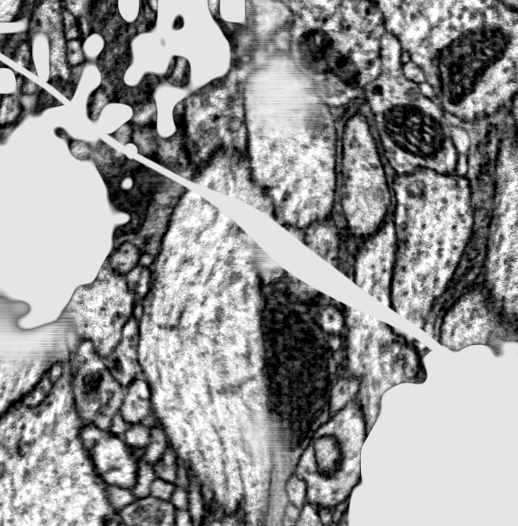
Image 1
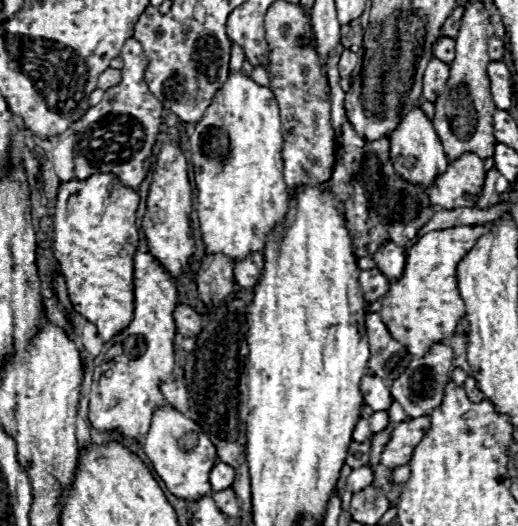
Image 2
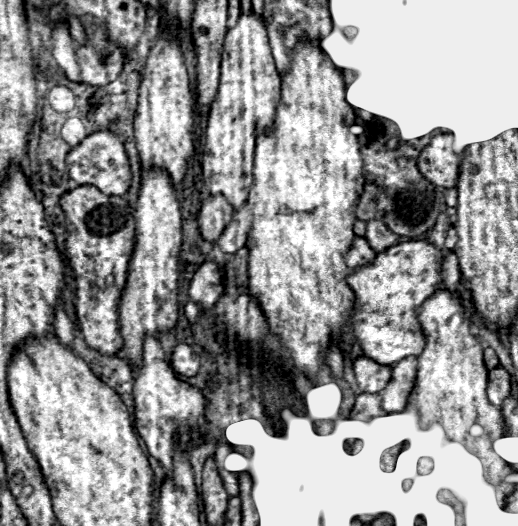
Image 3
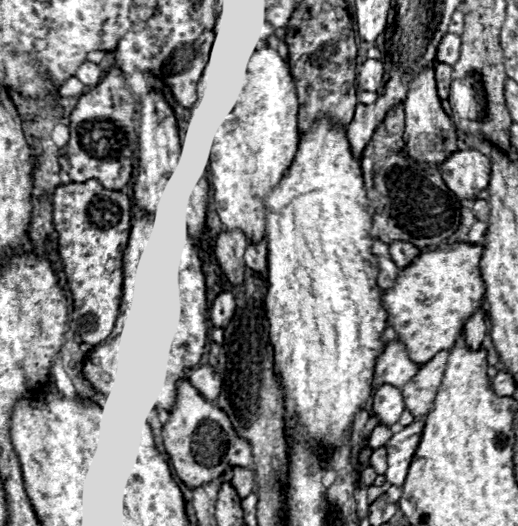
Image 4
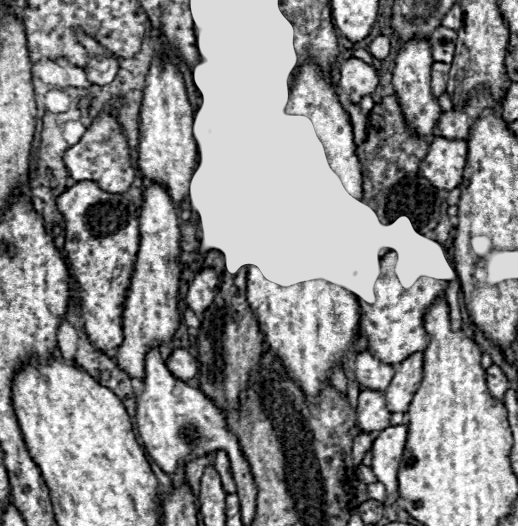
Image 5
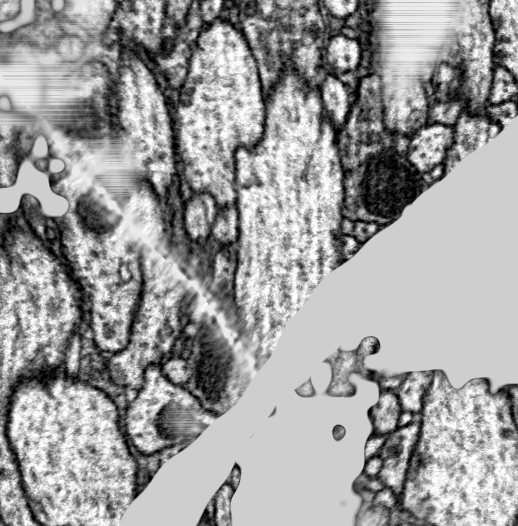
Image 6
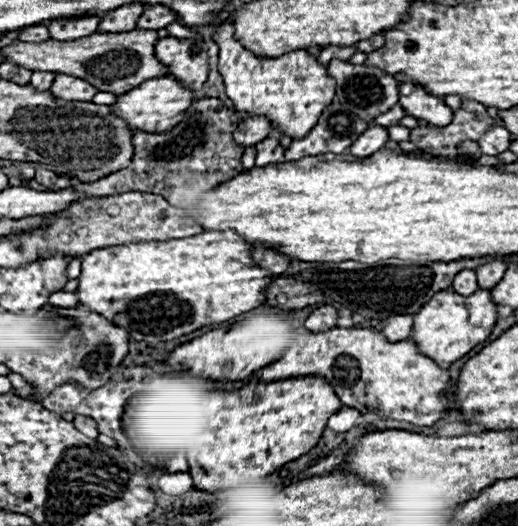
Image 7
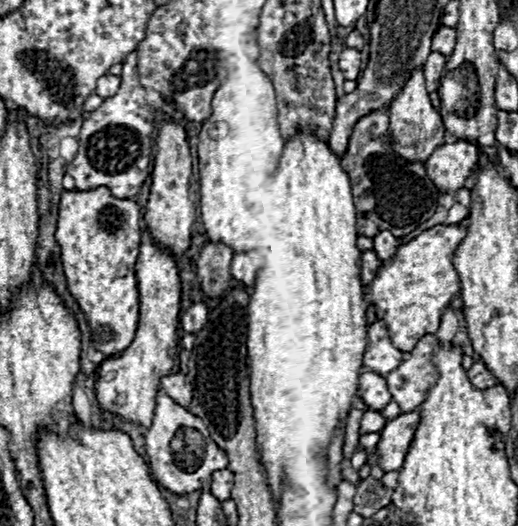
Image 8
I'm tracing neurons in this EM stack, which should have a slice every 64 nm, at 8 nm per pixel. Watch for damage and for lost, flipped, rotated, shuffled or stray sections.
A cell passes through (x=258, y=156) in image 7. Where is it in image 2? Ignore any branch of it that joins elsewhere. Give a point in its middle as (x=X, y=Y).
(x=374, y=283)

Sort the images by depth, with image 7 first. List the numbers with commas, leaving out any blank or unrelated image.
7, 2, 1, 8, 4, 6, 5, 3

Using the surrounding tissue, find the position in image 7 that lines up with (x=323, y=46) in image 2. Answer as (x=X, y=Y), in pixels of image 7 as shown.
(x=32, y=202)

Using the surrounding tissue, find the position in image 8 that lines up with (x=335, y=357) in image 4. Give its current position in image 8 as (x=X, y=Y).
(x=312, y=346)

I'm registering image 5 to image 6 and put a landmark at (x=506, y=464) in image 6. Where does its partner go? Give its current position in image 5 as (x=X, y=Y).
(x=497, y=473)

